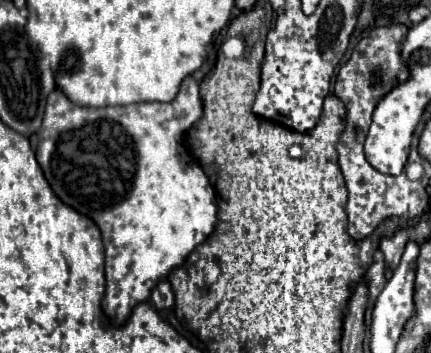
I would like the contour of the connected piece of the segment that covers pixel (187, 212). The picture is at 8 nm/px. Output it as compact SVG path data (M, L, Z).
M186 78L182 82L182 88L180 88L180 94L176 96L176 100L172 104L158 104L158 102L148 102L148 104L132 104L132 106L126 106L126 108L82 108L82 106L74 106L60 90L54 90L52 96L48 96L48 104L46 104L46 112L44 112L44 120L42 120L42 128L38 132L38 138L40 138L40 144L38 144L38 150L36 150L36 158L38 158L38 164L50 184L50 188L54 190L54 194L64 202L68 204L70 208L76 208L80 214L84 214L86 218L90 218L92 222L96 222L96 226L100 228L102 232L102 240L104 240L104 250L106 250L106 294L104 294L104 300L102 300L102 308L104 308L104 314L110 318L110 322L114 326L124 326L126 320L130 318L134 306L142 304L142 302L148 302L152 290L158 286L160 280L168 278L168 274L182 266L184 260L188 258L188 254L198 246L202 244L214 230L214 224L216 224L216 192L214 188L210 186L206 174L202 172L202 168L198 166L198 162L188 156L188 150L184 146L184 134L186 130L198 122L202 116L202 100L200 100L200 94L198 94L198 84L194 78Z

